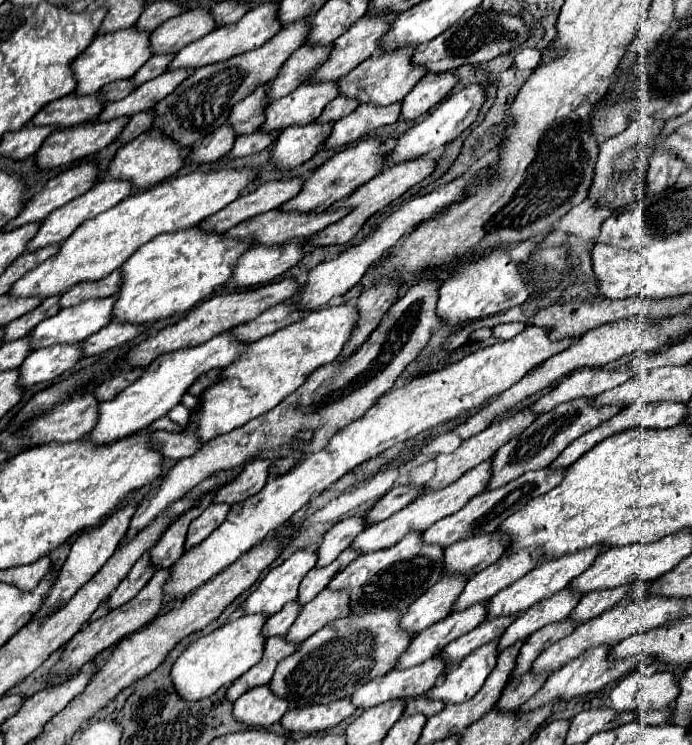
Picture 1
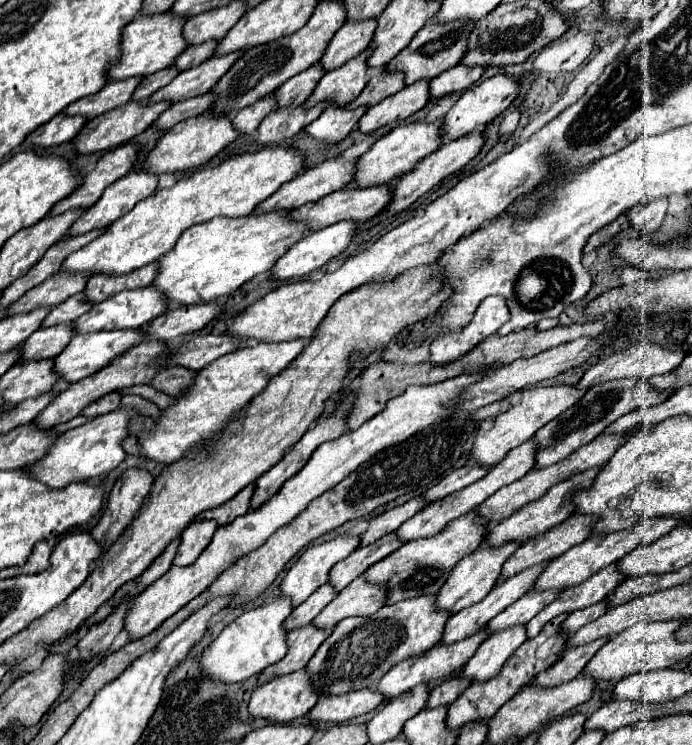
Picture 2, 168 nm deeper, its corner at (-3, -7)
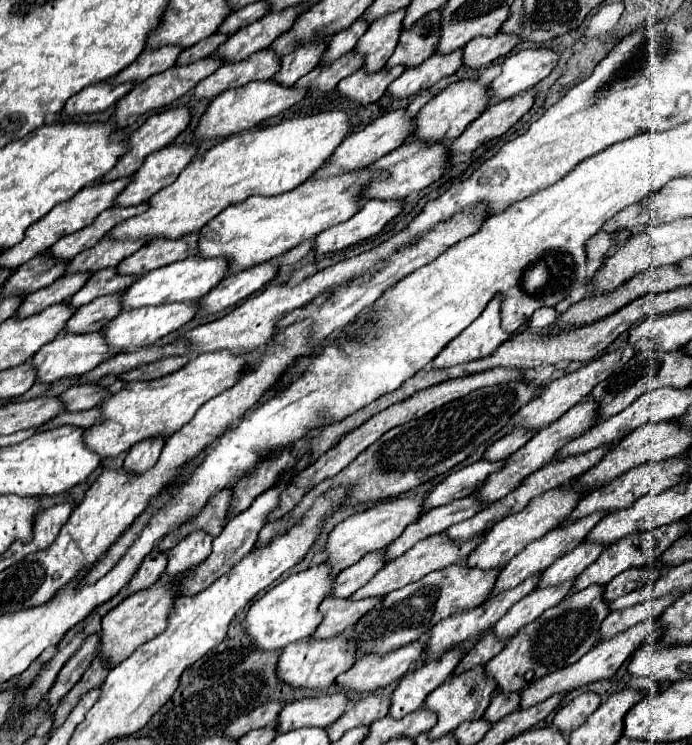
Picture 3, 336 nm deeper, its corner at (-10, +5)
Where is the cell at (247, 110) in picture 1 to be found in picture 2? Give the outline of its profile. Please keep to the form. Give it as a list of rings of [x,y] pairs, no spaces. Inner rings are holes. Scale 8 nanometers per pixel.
[[[313,64],[305,72],[299,72],[297,76],[293,76],[287,84],[281,84],[281,88],[277,90],[277,96],[279,96],[279,106],[277,108],[283,108],[283,104],[305,102],[311,96],[311,92],[315,90],[315,84],[319,84],[317,80],[323,74],[325,74],[323,68],[319,64]]]

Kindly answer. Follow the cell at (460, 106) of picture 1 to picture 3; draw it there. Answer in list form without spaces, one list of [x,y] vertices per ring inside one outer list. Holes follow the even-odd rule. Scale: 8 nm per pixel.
[[[528,48],[508,56],[502,62],[502,74],[488,84],[490,104],[520,96],[528,88],[546,78],[558,62],[558,54],[550,48]]]

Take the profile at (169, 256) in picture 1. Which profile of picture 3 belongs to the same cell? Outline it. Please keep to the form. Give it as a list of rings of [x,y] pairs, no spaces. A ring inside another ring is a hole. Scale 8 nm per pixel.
[[[354,170],[330,180],[306,180],[298,188],[272,198],[252,196],[242,204],[232,204],[214,216],[210,224],[202,226],[196,254],[204,258],[226,258],[228,274],[282,256],[322,230],[352,218],[360,208],[360,192],[372,176],[366,170]]]

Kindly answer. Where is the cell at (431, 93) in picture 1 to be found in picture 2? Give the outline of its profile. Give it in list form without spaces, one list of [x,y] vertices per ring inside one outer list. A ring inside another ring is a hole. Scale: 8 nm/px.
[[[457,64],[445,70],[441,76],[431,80],[431,98],[441,98],[451,92],[463,92],[471,88],[483,74],[485,66],[465,66]]]

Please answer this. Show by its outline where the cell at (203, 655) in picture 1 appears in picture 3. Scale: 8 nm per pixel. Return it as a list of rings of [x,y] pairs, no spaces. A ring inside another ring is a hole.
[[[326,564],[312,566],[304,572],[288,576],[284,582],[268,590],[264,596],[254,600],[246,612],[244,628],[246,636],[250,636],[252,644],[258,650],[282,650],[286,644],[304,640],[314,634],[318,624],[322,622],[322,616],[318,614],[318,604],[326,598],[326,592],[330,592],[334,582],[334,576],[330,576],[330,568]]]

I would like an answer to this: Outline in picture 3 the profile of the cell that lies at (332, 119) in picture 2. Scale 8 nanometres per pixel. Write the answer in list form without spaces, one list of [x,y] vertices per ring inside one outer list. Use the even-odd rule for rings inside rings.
[[[396,66],[396,68],[382,70],[382,72],[376,72],[370,76],[360,68],[358,72],[354,72],[352,76],[344,78],[338,84],[338,94],[340,94],[340,98],[356,102],[358,106],[368,106],[368,104],[376,102],[386,92],[386,88],[392,84],[392,80],[398,78],[402,72],[404,72],[404,68]]]

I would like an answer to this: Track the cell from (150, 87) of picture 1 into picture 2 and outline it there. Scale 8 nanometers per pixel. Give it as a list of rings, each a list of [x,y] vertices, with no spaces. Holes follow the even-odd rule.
[[[243,50],[225,54],[225,56],[213,56],[203,64],[189,68],[189,72],[183,70],[171,84],[155,92],[155,96],[151,96],[149,102],[159,102],[159,100],[179,102],[179,100],[205,94],[211,90],[211,86],[215,86],[215,80],[219,80],[231,68],[231,64],[235,64],[241,56],[243,56]]]

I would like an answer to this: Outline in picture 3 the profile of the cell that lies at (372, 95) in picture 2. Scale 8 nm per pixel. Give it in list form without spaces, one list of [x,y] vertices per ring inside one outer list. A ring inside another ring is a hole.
[[[434,10],[400,36],[398,46],[394,54],[388,58],[386,66],[412,68],[422,64],[426,58],[432,56],[434,46],[438,42],[438,34],[440,34],[440,10]]]

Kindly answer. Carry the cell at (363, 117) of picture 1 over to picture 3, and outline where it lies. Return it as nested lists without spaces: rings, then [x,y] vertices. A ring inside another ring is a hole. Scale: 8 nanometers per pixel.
[[[454,50],[454,52],[446,54],[446,56],[434,54],[426,62],[422,62],[420,66],[404,70],[404,74],[398,76],[388,86],[386,92],[392,98],[398,98],[398,100],[416,96],[416,94],[420,94],[424,90],[430,90],[442,78],[452,76],[460,66],[462,66],[462,50]]]

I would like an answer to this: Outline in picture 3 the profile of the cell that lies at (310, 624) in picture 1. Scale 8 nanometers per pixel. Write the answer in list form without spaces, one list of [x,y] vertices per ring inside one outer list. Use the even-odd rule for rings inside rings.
[[[436,534],[436,536],[430,536],[426,540],[420,540],[414,548],[410,548],[408,552],[404,552],[402,556],[386,562],[386,568],[380,568],[372,578],[370,582],[366,582],[362,588],[358,588],[358,592],[354,592],[354,596],[350,596],[350,600],[362,600],[362,598],[382,598],[386,596],[388,592],[394,592],[410,582],[416,582],[420,578],[424,578],[428,572],[434,572],[434,570],[440,570],[440,568],[446,568],[458,560],[464,560],[478,544],[482,542],[482,536],[474,538],[472,542],[466,542],[466,544],[452,544],[446,536],[442,534]]]

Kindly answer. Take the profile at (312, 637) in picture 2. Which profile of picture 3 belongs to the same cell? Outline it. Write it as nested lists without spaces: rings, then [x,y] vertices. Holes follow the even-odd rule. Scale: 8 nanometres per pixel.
[[[324,598],[318,608],[322,612],[322,624],[316,628],[316,632],[310,638],[326,640],[326,638],[342,634],[344,630],[350,630],[358,622],[358,618],[362,618],[376,604],[378,604],[378,598],[366,598],[358,602],[340,600],[340,598]]]

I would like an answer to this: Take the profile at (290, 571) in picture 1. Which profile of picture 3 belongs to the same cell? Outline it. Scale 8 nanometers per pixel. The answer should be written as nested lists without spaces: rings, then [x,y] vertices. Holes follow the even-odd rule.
[[[394,498],[394,500],[378,502],[378,504],[370,506],[368,510],[356,512],[354,516],[350,516],[350,518],[342,520],[340,524],[336,524],[334,530],[328,534],[328,540],[326,540],[326,546],[324,546],[324,552],[328,554],[326,564],[332,568],[332,576],[342,572],[344,568],[356,564],[368,552],[380,550],[386,544],[390,544],[418,516],[420,516],[420,500],[414,500],[414,498]]]

